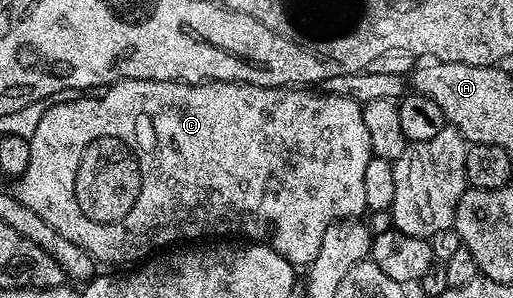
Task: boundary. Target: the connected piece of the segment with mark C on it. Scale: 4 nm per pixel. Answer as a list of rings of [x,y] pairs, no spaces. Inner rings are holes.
[[[119,80],[101,94],[79,96],[82,96],[79,100],[66,100],[63,104],[54,102],[40,119],[36,132],[29,138],[31,158],[27,169],[17,177],[16,195],[20,202],[24,202],[24,206],[34,210],[58,234],[68,238],[69,242],[82,247],[95,261],[130,266],[179,242],[230,238],[235,232],[238,235],[235,237],[268,245],[292,265],[309,266],[316,254],[320,254],[320,242],[328,226],[337,224],[340,220],[361,217],[361,212],[367,211],[364,172],[372,157],[370,139],[368,128],[364,126],[362,105],[347,96],[337,96],[325,90],[311,90],[306,86],[269,88],[231,80],[208,80],[200,84],[188,84],[185,80]]]

